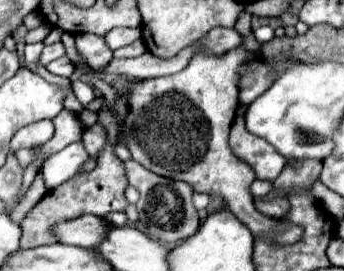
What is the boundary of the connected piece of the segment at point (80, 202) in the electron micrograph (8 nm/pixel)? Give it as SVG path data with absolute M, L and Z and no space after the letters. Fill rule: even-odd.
M101 109L97 123L105 127L107 133L107 143L99 153L99 161L97 167L91 173L83 173L73 177L73 181L67 181L65 185L59 185L57 189L49 191L35 207L33 211L23 219L21 229L23 229L23 237L21 237L21 249L33 249L39 245L53 245L57 239L47 239L47 229L51 229L53 225L61 223L61 221L69 221L69 219L77 219L85 213L91 215L107 215L113 211L125 211L127 209L127 199L125 199L125 187L127 187L127 177L125 177L125 167L123 161L119 161L119 157L115 155L115 145L121 141L121 127L117 117L111 113L111 109Z

